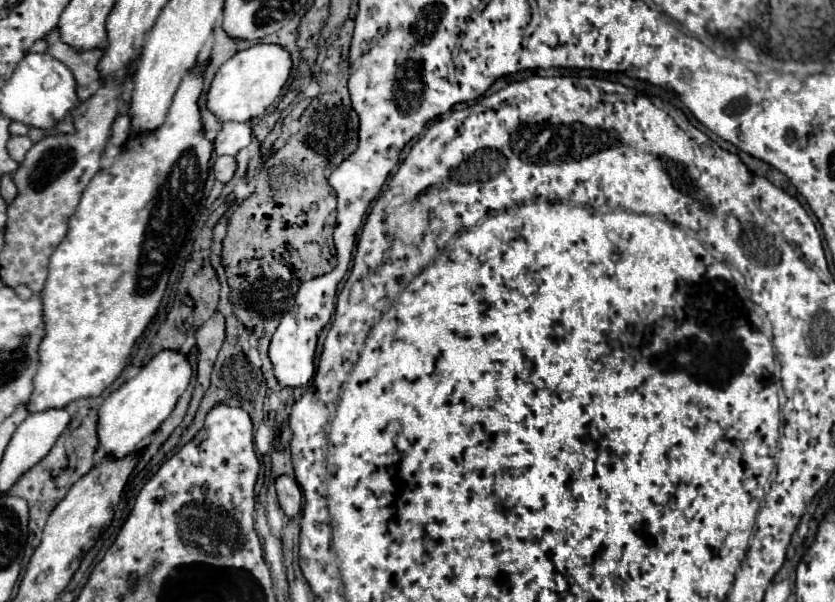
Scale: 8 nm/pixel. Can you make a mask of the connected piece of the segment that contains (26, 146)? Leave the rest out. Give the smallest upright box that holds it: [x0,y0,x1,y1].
[8,136,32,162]

